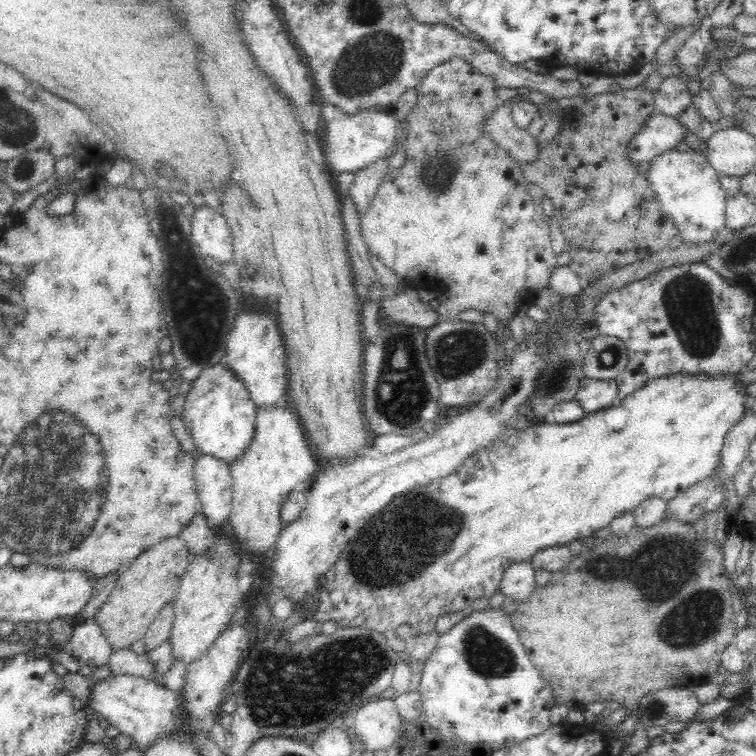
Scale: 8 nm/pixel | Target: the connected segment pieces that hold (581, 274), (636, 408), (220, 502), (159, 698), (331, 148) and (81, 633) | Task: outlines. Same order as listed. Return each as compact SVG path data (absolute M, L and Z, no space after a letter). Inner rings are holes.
M644 83L633 89L600 93L580 103L578 112L570 118L570 122L576 122L578 126L564 128L560 142L550 140L534 161L519 163L519 168L529 183L542 188L552 201L555 209L553 216L558 218L560 230L568 246L570 260L567 265L580 278L584 288L591 281L610 274L616 268L622 268L636 260L644 260L646 256L652 256L667 248L670 240L679 234L674 221L663 212L646 176L640 176L640 172L627 156L632 136L654 112L654 95L644 87Z
M673 374L652 379L646 383L646 386L629 394L622 402L607 409L586 413L581 420L569 424L538 420L532 421L526 430L520 432L516 432L511 426L495 441L477 450L471 457L464 459L456 472L449 474L446 478L436 480L430 486L416 487L416 490L412 489L398 496L380 514L376 514L364 530L360 530L360 534L356 536L358 542L348 542L344 550L340 552L338 560L326 572L324 587L320 589L320 606L312 618L318 623L316 628L320 628L325 622L334 621L338 624L338 629L364 628L372 630L382 634L392 650L402 655L406 648L406 637L430 634L434 631L437 620L444 614L467 612L471 609L476 598L485 596L489 599L499 590L504 571L509 566L520 562L531 562L534 556L545 548L568 545L572 540L581 540L586 536L593 535L596 531L608 526L613 518L624 513L632 513L647 498L656 497L668 501L696 483L705 484L706 478L712 473L716 462L718 462L718 454L723 447L723 438L726 436L726 432L730 431L732 426L740 423L743 418L742 414L744 414L747 404L746 399L742 385L734 381L734 376L708 377L704 374ZM401 629L405 629L407 636L400 635Z
M197 454L193 475L200 510L210 527L220 526L232 510L233 478L229 463L210 454Z
M111 675L99 682L91 682L89 708L96 716L102 716L109 726L133 738L134 746L141 751L154 744L164 734L172 734L184 726L180 692L163 687L158 680L148 680L137 675Z
M364 109L356 114L334 118L326 122L322 151L325 169L332 176L340 173L355 174L383 158L395 144L396 128L399 124L395 115L387 109Z
M90 619L74 628L67 650L78 659L81 666L101 667L109 665L112 647L104 637L100 625Z

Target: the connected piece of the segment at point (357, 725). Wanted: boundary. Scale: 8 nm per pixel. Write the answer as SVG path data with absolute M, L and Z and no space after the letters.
M388 694L356 708L355 721L350 726L353 742L373 754L378 751L387 752L393 747L396 738L403 736L402 722L394 704Z

